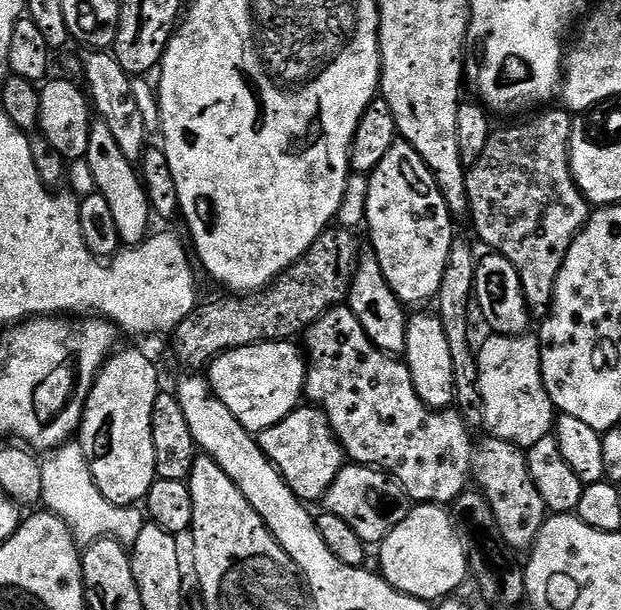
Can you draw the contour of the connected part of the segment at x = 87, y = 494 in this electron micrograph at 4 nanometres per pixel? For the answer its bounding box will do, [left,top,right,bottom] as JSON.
[41,443,145,547]

